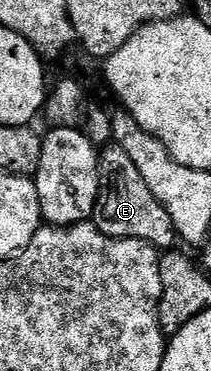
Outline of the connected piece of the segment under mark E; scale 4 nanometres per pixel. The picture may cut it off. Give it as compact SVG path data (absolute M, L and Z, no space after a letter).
M108 145L108 149L104 148L99 154L99 198L95 204L93 224L110 237L141 239L160 251L170 250L177 238L169 211L153 199L153 191L149 191L145 179L141 179L133 159L129 159L119 145Z

